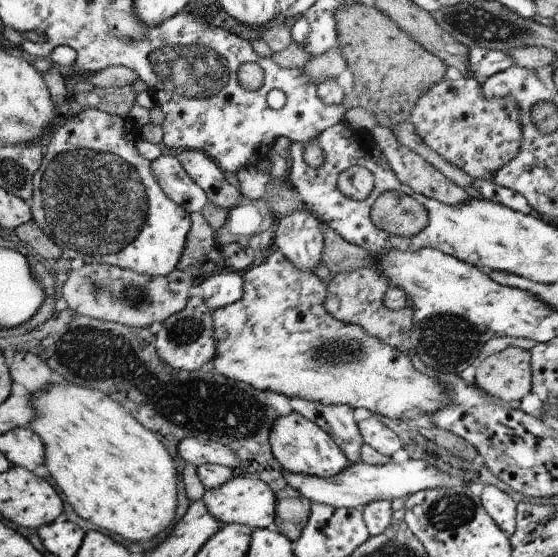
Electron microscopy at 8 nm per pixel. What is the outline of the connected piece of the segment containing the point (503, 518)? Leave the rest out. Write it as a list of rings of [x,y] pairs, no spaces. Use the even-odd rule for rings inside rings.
[[[489,485],[483,488],[480,500],[483,500],[483,508],[494,517],[498,525],[508,535],[512,535],[516,529],[515,500],[497,486]]]

